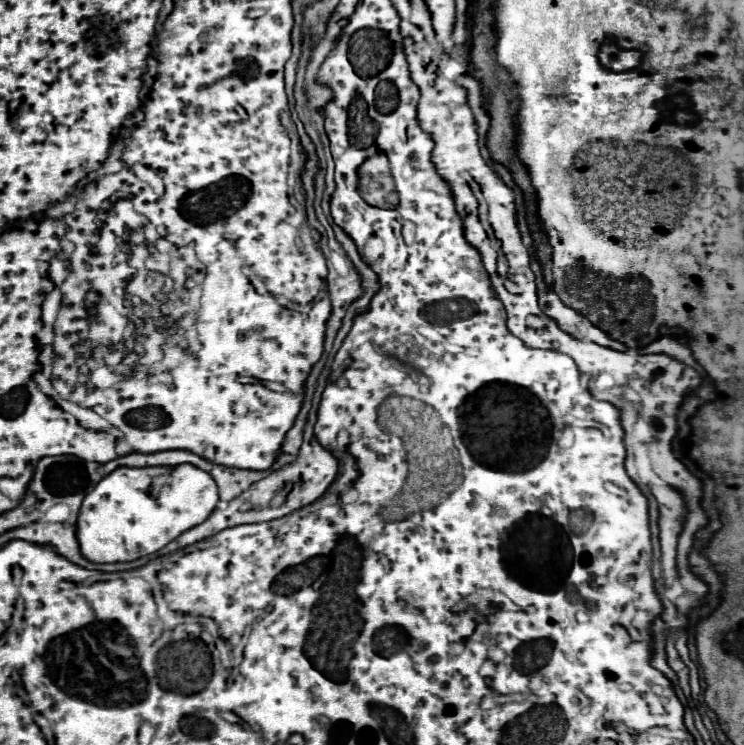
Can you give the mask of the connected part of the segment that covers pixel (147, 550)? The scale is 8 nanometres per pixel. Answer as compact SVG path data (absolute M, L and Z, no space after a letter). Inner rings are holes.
M178 465L168 469L168 483L156 499L150 493L152 479L152 467L118 467L86 495L78 517L80 549L86 559L94 563L114 563L134 561L156 553L180 533L202 523L216 507L218 487L214 479L194 465Z

